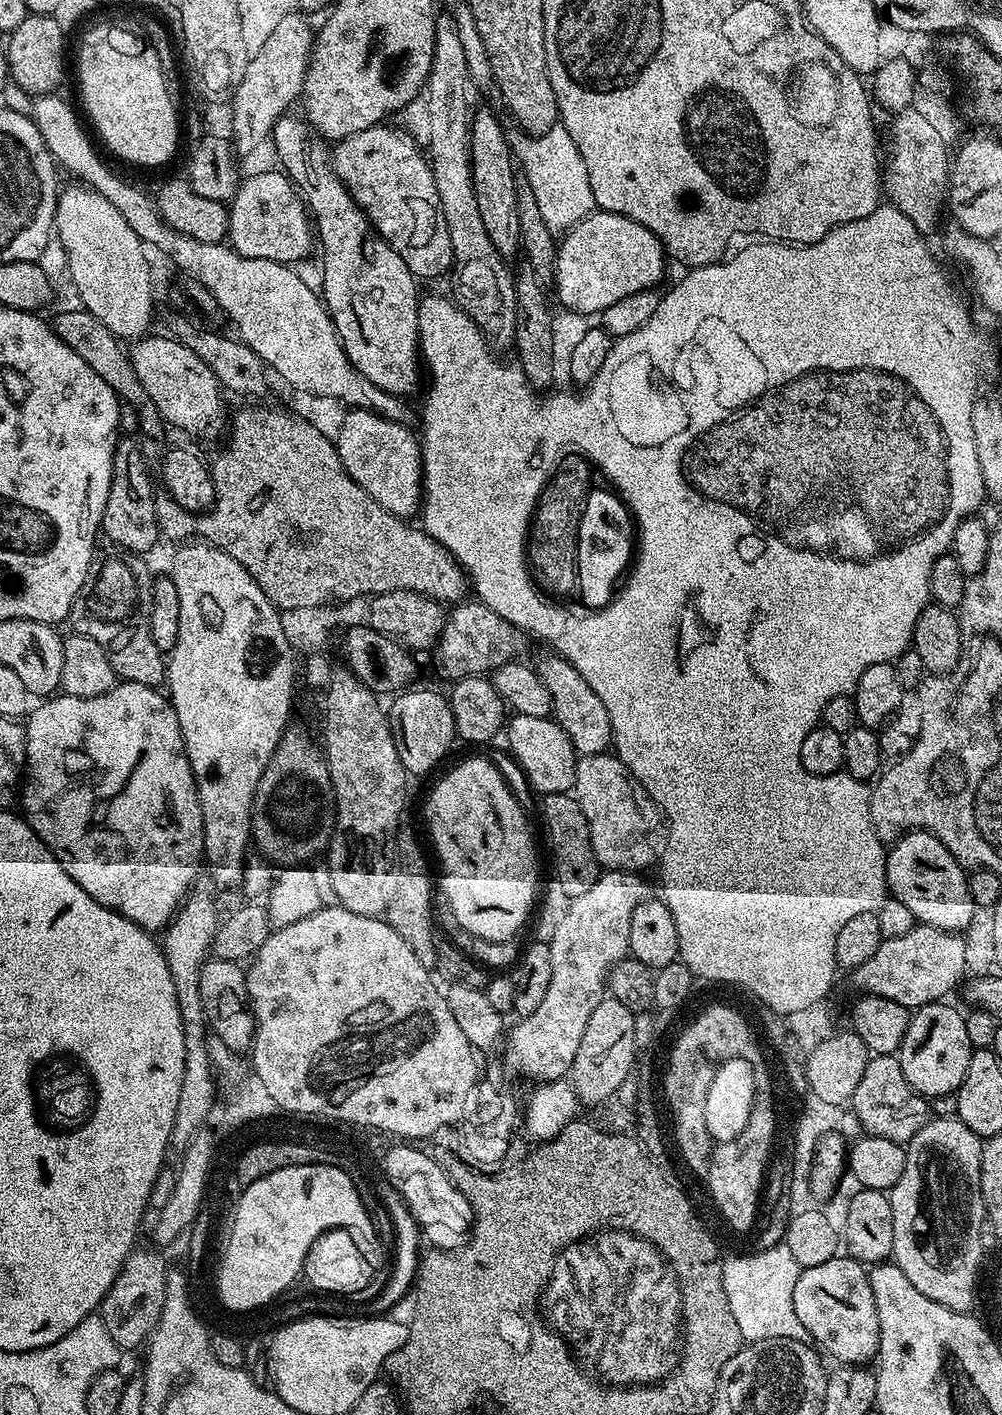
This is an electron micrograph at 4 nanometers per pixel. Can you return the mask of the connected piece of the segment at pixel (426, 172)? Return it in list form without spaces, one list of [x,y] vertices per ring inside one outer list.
[[[375,126],[366,129],[360,135],[339,141],[336,148],[336,172],[346,185],[353,200],[371,221],[372,227],[379,232],[381,238],[393,248],[406,262],[413,276],[436,276],[453,263],[452,242],[444,219],[441,216],[439,196],[435,190],[431,166],[423,151],[415,152],[411,148],[412,140],[403,136],[396,128]]]

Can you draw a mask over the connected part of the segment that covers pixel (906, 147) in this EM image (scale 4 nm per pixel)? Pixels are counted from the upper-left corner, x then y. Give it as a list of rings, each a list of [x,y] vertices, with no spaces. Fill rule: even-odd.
[[[909,106],[899,113],[897,120],[896,138],[890,146],[890,158],[886,160],[884,170],[884,190],[891,198],[891,205],[912,220],[921,233],[929,234],[936,224],[938,208],[942,208],[946,200],[947,186],[950,182],[950,156],[948,160],[947,143],[942,141],[933,124],[928,120],[923,109]]]

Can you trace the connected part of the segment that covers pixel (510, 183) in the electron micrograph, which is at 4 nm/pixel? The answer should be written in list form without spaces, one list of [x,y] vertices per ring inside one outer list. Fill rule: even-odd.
[[[482,110],[476,116],[473,115],[469,125],[469,148],[473,189],[486,234],[499,257],[518,254],[521,241],[516,210],[514,159],[505,140],[504,126],[490,111]]]

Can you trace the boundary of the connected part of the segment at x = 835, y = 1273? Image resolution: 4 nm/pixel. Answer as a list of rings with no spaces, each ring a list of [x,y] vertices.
[[[838,1254],[834,1258],[830,1258],[830,1262],[822,1262],[822,1266],[810,1266],[803,1269],[793,1290],[793,1310],[798,1316],[799,1322],[802,1322],[802,1326],[808,1331],[809,1337],[814,1341],[815,1347],[825,1357],[833,1356],[837,1365],[864,1366],[869,1363],[868,1359],[871,1356],[873,1359],[879,1353],[878,1310],[874,1306],[865,1265],[861,1264],[859,1260],[854,1260],[847,1254]]]

